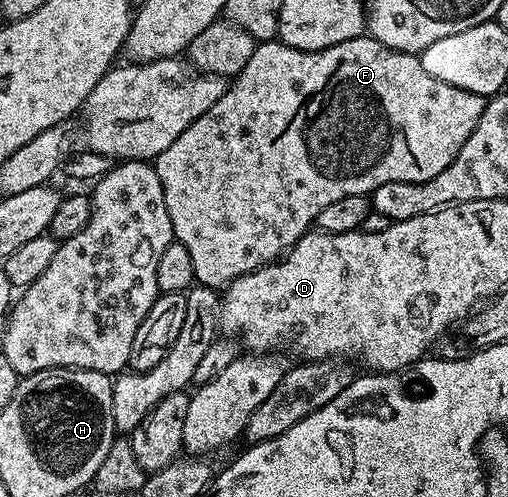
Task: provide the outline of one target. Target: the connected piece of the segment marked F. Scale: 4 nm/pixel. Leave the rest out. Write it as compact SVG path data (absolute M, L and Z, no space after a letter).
M369 36L344 40L329 46L327 50L297 50L281 40L257 43L248 64L244 64L240 73L227 85L224 96L220 96L220 100L216 100L216 104L212 104L212 108L208 108L200 120L184 128L172 145L160 152L152 162L156 176L160 176L160 188L164 188L164 204L168 208L168 220L172 220L175 239L184 244L188 257L192 259L195 283L225 288L240 276L283 257L290 247L298 243L300 236L304 236L315 225L320 212L344 196L369 196L376 188L380 188L380 184L423 182L432 180L432 176L440 176L440 172L444 172L444 168L456 160L460 148L464 148L464 140L472 136L476 124L480 124L486 103L483 95L444 84L444 80L436 80L436 76L428 76L419 55L390 50Z

